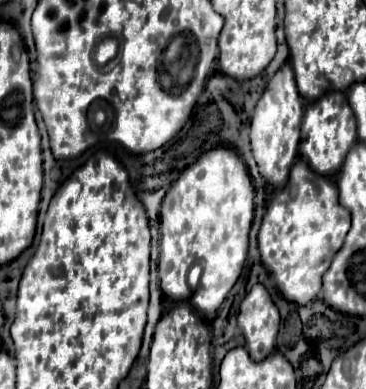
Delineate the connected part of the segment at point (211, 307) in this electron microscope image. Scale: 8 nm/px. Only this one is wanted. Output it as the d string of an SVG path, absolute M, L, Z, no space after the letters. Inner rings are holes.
M225 145L219 149L209 149L195 161L195 165L183 169L179 181L167 189L167 197L161 205L159 283L169 299L189 299L201 315L215 315L239 279L247 257L249 229L255 209L253 199L255 187L245 163ZM193 263L199 263L203 269L195 289L187 283L187 273Z

